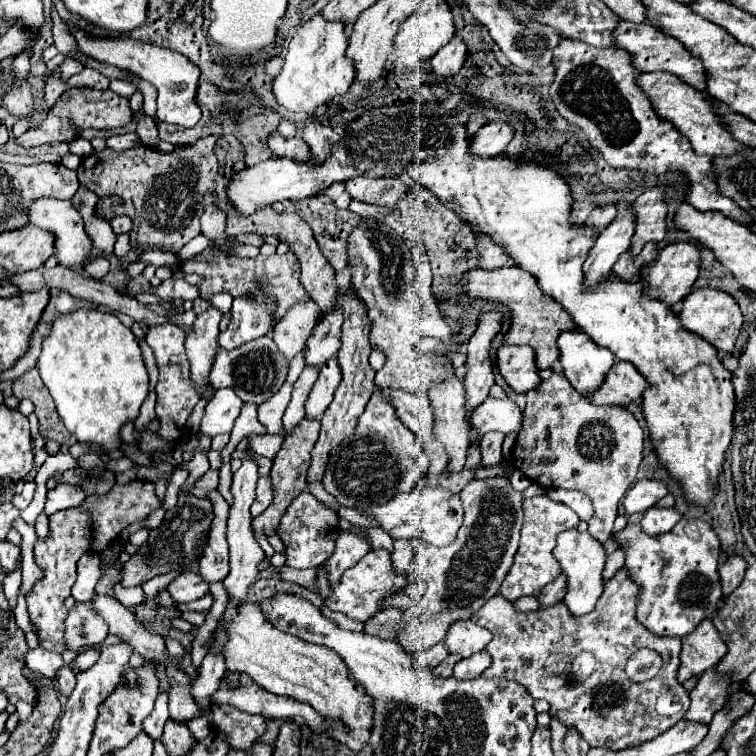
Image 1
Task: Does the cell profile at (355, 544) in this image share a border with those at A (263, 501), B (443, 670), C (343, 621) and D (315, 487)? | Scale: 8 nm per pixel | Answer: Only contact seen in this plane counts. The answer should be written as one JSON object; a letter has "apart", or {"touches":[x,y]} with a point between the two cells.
{"A":"apart","B":"apart","C":"apart","D":"apart"}

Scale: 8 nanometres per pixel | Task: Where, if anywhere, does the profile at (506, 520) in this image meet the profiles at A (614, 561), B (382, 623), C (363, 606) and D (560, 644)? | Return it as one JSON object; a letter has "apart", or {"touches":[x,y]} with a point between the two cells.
{"A":"apart","B":{"touches":[403,626]},"C":{"touches":[395,570]},"D":{"touches":[484,604]}}

